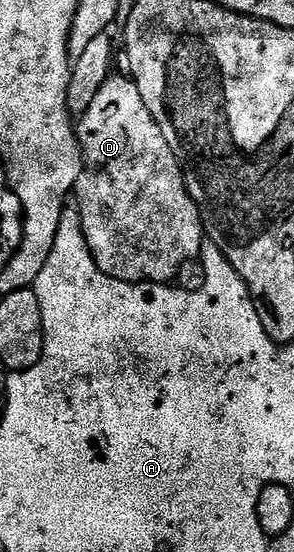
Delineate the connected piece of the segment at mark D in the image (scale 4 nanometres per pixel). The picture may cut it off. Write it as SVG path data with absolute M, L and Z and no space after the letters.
M128 75L109 76L107 83L94 95L94 103L90 103L90 111L86 111L78 121L78 136L80 139L80 149L84 153L84 169L80 173L80 178L74 190L74 205L80 211L82 219L82 231L90 251L94 255L94 263L106 275L110 275L119 281L131 281L133 283L168 283L173 280L182 267L182 263L197 260L200 256L200 248L204 246L206 240L204 235L204 225L200 221L200 209L194 203L194 199L188 193L188 188L184 185L184 171L180 160L170 151L170 143L166 143L166 135L162 135L162 127L150 115L146 103L142 103L142 95L138 95L136 82Z

